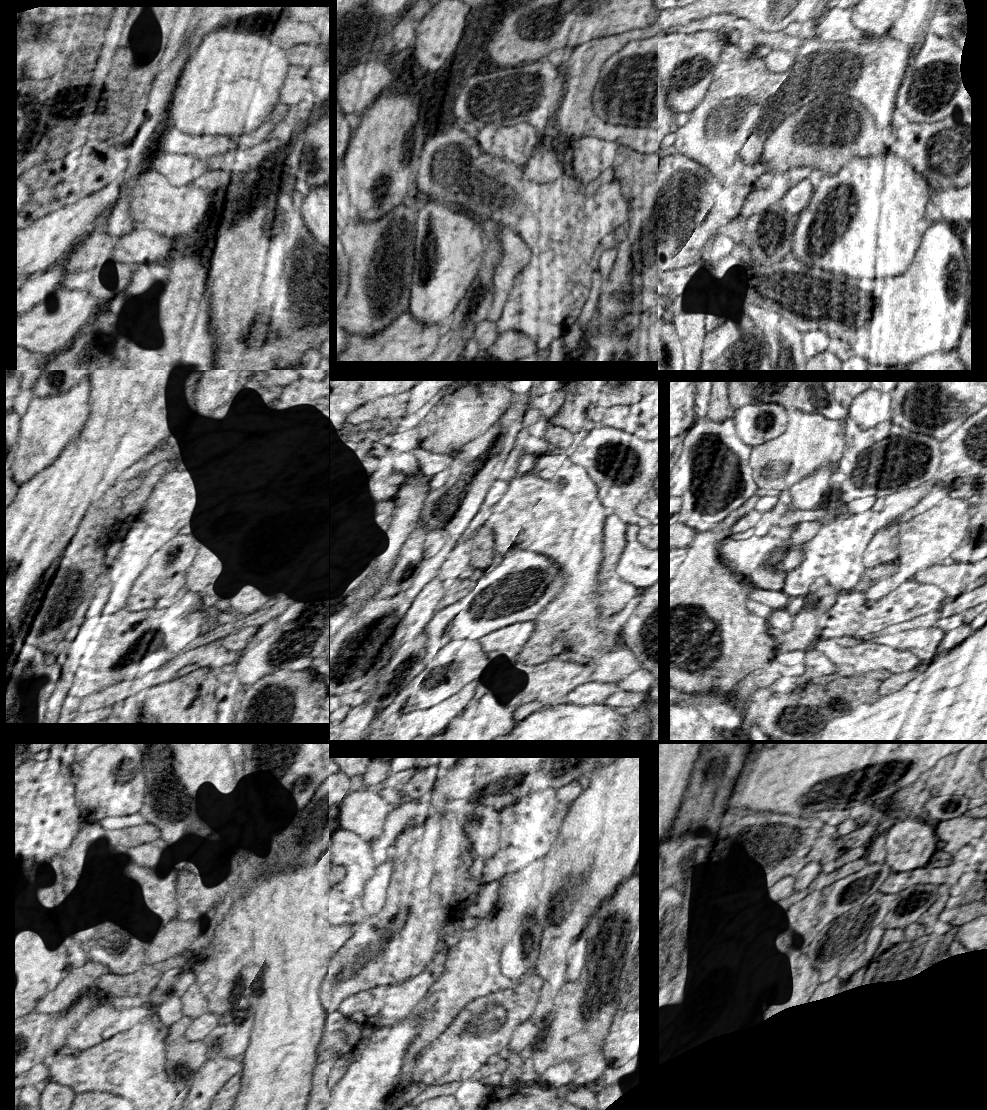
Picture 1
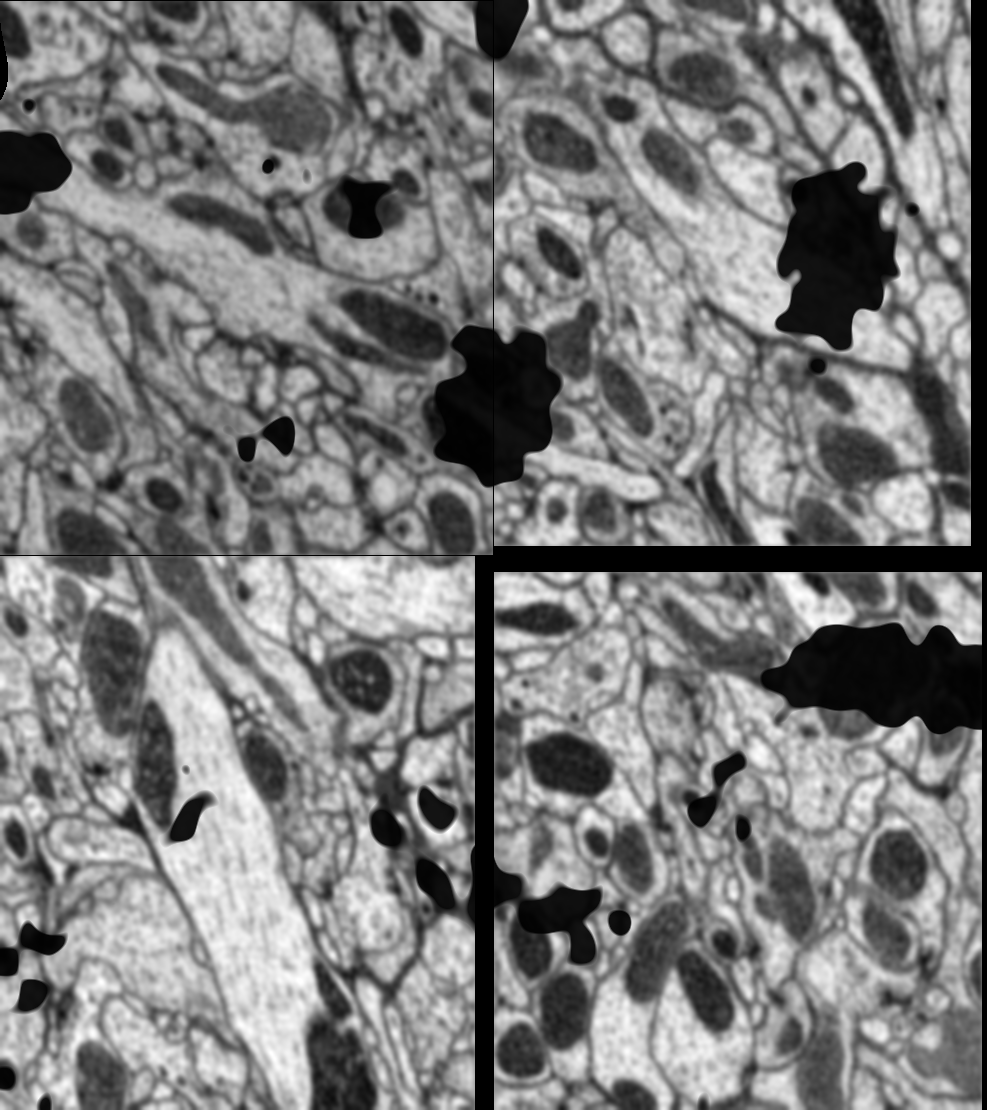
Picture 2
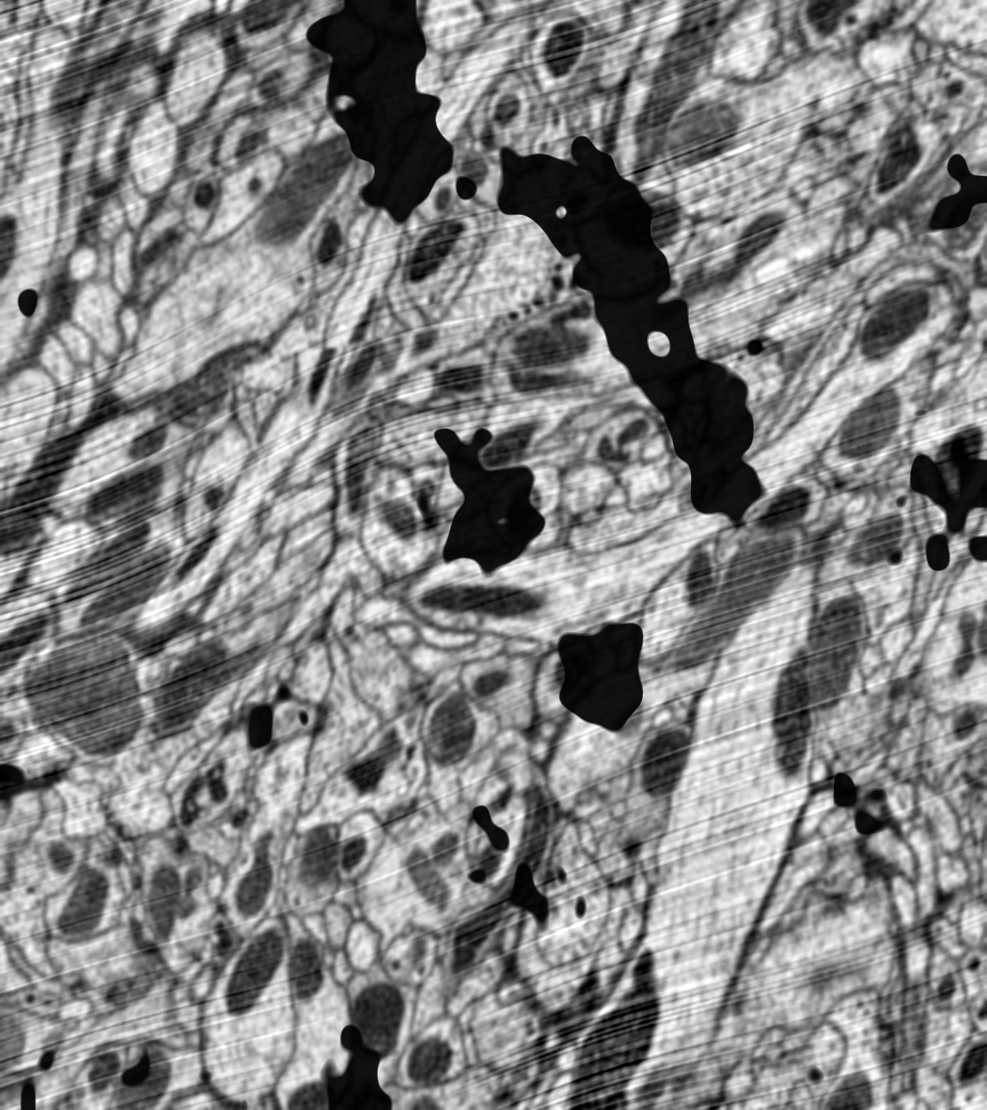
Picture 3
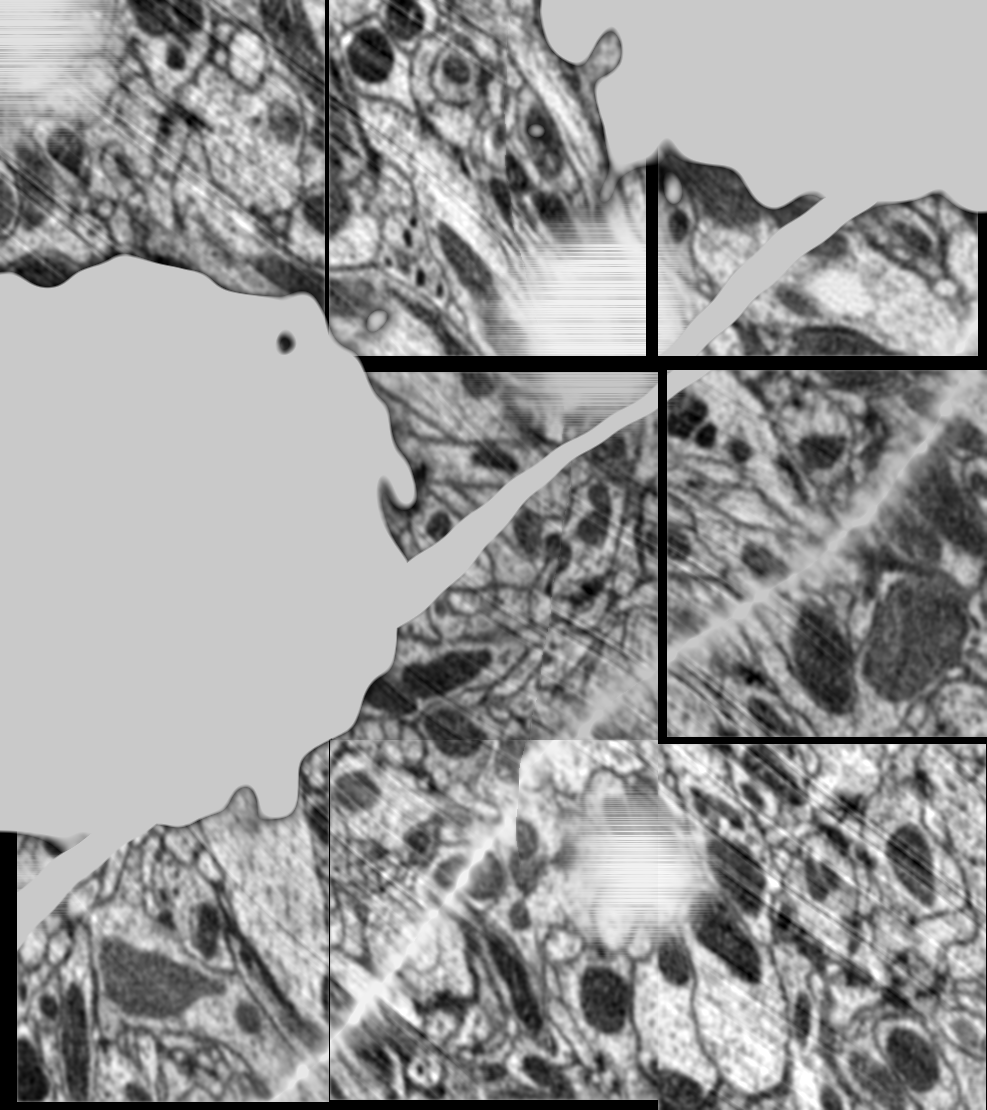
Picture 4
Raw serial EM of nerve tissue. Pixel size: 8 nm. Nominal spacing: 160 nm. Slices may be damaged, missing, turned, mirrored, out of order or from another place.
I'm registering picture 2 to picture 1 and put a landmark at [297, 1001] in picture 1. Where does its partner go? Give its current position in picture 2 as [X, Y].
[113, 219]

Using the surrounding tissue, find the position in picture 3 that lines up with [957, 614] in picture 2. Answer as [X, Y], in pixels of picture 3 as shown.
[18, 631]

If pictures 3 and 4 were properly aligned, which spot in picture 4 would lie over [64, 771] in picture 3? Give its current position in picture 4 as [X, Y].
[927, 723]

